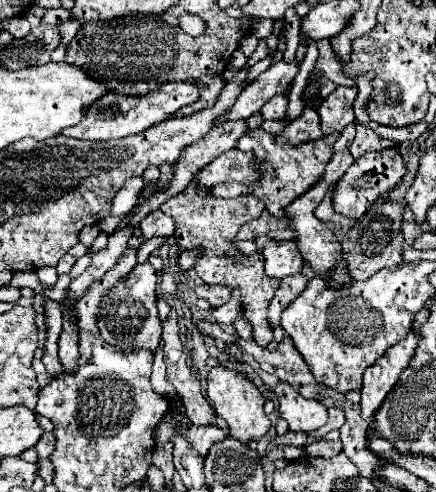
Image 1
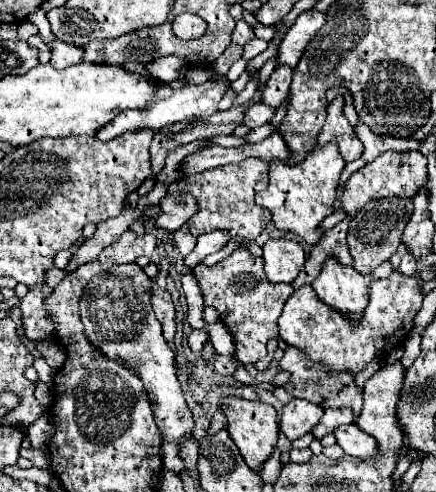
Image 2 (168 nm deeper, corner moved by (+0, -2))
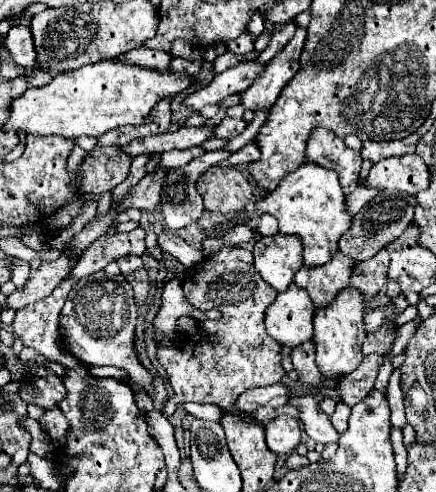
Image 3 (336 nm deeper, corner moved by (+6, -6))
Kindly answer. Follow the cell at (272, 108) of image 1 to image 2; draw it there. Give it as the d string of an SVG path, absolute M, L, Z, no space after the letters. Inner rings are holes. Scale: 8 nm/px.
M253 104L253 106L247 108L247 114L245 114L245 118L243 118L243 124L245 124L247 128L263 126L263 124L267 124L267 122L273 118L273 114L275 114L273 108L269 108L269 106L265 106L265 104Z

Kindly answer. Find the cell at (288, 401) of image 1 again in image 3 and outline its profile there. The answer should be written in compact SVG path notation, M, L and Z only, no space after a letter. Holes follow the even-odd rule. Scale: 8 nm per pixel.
M287 414L277 416L269 424L265 424L265 438L269 450L273 450L275 454L291 454L301 440L299 420Z

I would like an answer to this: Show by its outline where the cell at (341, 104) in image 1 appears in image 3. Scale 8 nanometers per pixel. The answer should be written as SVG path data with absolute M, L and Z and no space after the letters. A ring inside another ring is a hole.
M315 128L311 132L307 142L307 158L309 162L335 170L339 174L341 186L349 186L351 182L359 180L359 170L363 162L361 154L349 150L343 138L337 138L337 134L327 128Z

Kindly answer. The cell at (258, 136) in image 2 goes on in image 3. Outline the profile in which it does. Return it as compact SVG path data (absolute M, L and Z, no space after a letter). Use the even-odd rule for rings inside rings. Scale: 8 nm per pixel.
M227 150L205 152L193 158L187 166L173 168L169 172L161 192L161 212L165 218L165 226L169 230L185 228L203 216L205 210L203 210L201 194L197 194L195 188L197 174L201 174L201 170L207 170L209 166L219 164L229 156L231 154Z

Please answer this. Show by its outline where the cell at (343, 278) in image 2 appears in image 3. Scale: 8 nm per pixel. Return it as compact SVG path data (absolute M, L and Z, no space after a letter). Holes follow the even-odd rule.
M345 288L333 302L315 310L315 354L317 366L325 376L325 386L333 386L333 380L353 372L361 360L361 344L365 340L365 326L363 326L363 312L365 312L365 296L355 288Z

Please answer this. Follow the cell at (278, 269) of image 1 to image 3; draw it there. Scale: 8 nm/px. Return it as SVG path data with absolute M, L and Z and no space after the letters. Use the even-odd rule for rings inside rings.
M275 234L255 242L255 270L275 290L283 292L293 282L295 272L303 266L303 246L297 236Z

